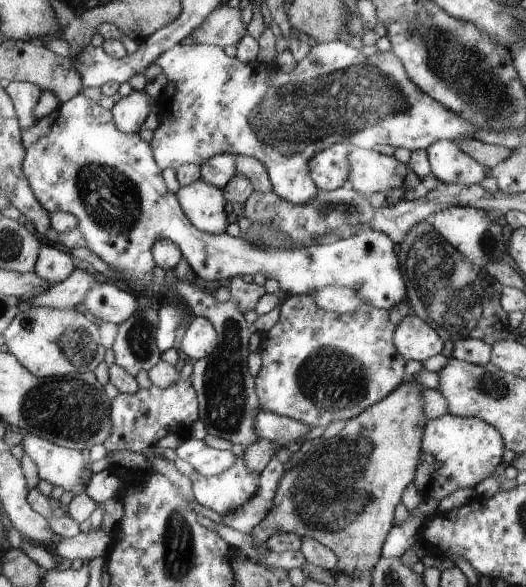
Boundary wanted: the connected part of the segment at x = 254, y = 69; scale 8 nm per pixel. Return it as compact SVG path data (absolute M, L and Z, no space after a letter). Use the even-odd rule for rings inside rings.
M335 40L334 42L322 42L318 46L311 46L309 53L297 62L294 71L288 73L282 68L273 67L268 64L259 64L255 59L249 63L243 63L242 60L229 57L225 54L222 47L209 44L191 44L180 45L164 51L157 59L167 78L167 85L161 91L157 99L156 107L159 110L159 128L154 131L151 139L151 147L154 148L154 155L157 157L158 164L162 169L167 168L177 170L177 167L183 164L197 164L207 162L207 159L218 155L219 153L234 152L239 156L249 156L257 159L267 171L269 180L273 185L272 191L295 205L305 205L315 201L319 189L315 186L313 177L310 173L310 160L321 151L338 143L349 143L351 146L361 147L367 150L379 151L381 145L389 145L394 148L407 148L409 151L427 150L434 142L440 140L463 141L463 139L475 139L474 133L479 130L473 121L459 116L449 108L443 107L437 100L428 96L418 84L414 82L406 71L406 66L391 50L388 52L377 52L371 57L365 57L359 53L360 49L351 47L351 44L345 41Z

